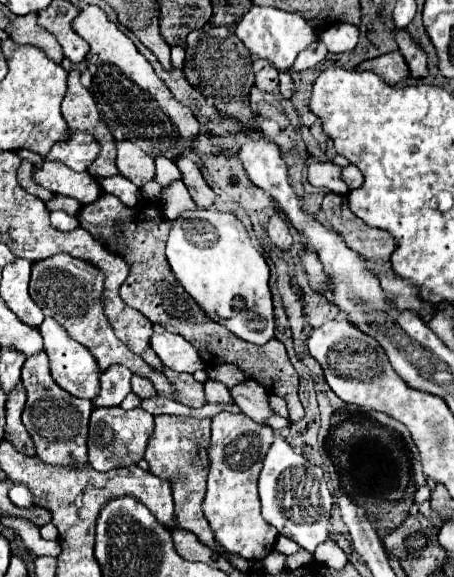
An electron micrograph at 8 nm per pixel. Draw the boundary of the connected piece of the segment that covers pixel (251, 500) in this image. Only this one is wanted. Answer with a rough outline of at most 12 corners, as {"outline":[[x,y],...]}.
{"outline":[[211,417],[203,515],[215,541],[265,559],[277,529],[257,479],[273,429]]}

